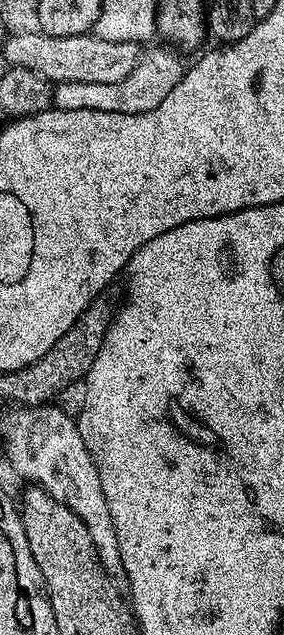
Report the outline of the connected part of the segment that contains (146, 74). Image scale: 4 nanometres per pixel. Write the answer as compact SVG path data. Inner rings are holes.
M144 51L137 66L121 82L112 84L60 84L54 89L54 107L61 110L89 110L108 106L154 106L165 102L169 90L181 82L185 71L182 55L175 51L172 56L151 56Z

